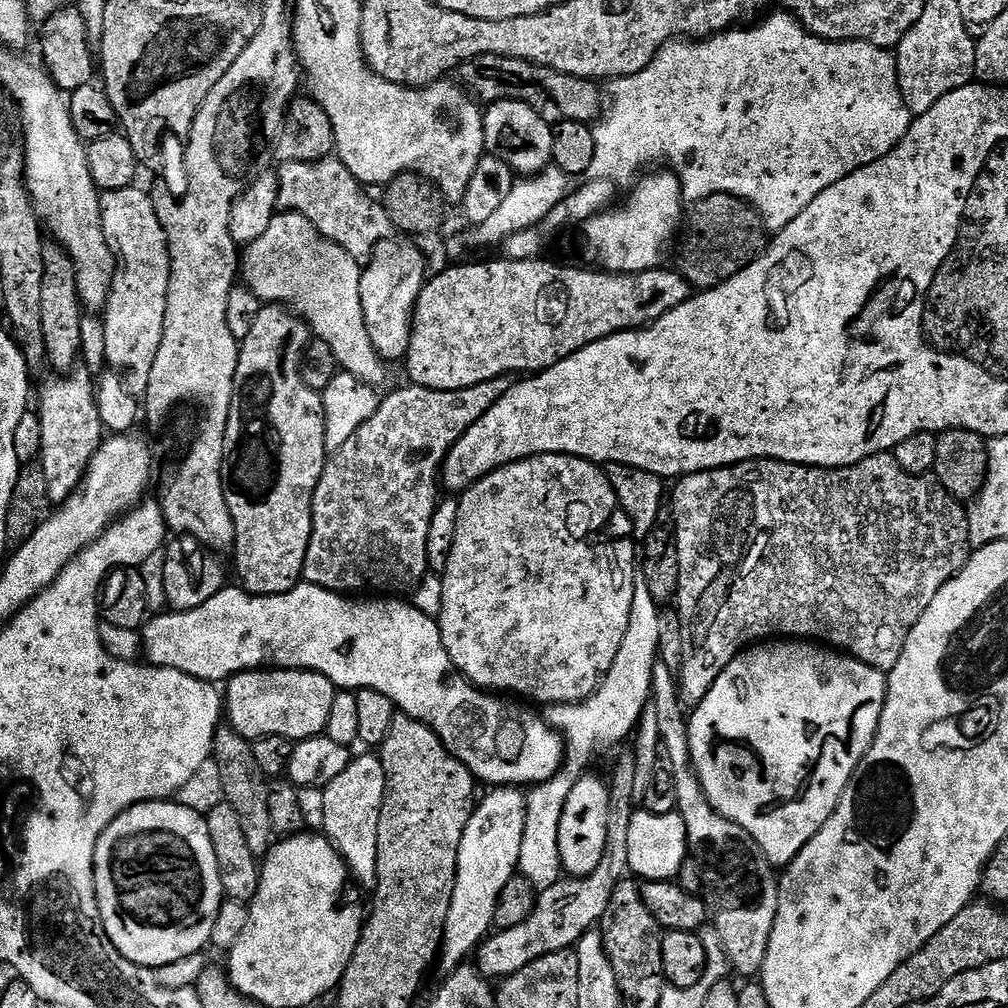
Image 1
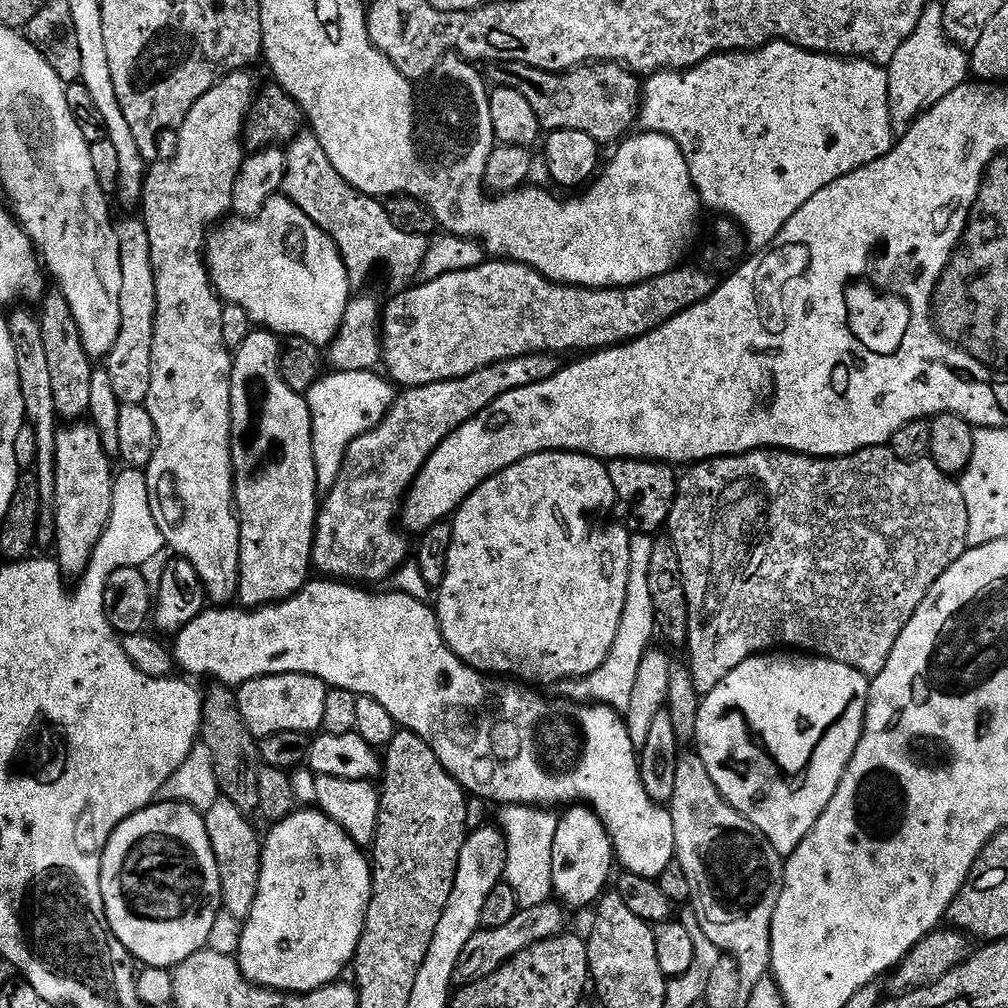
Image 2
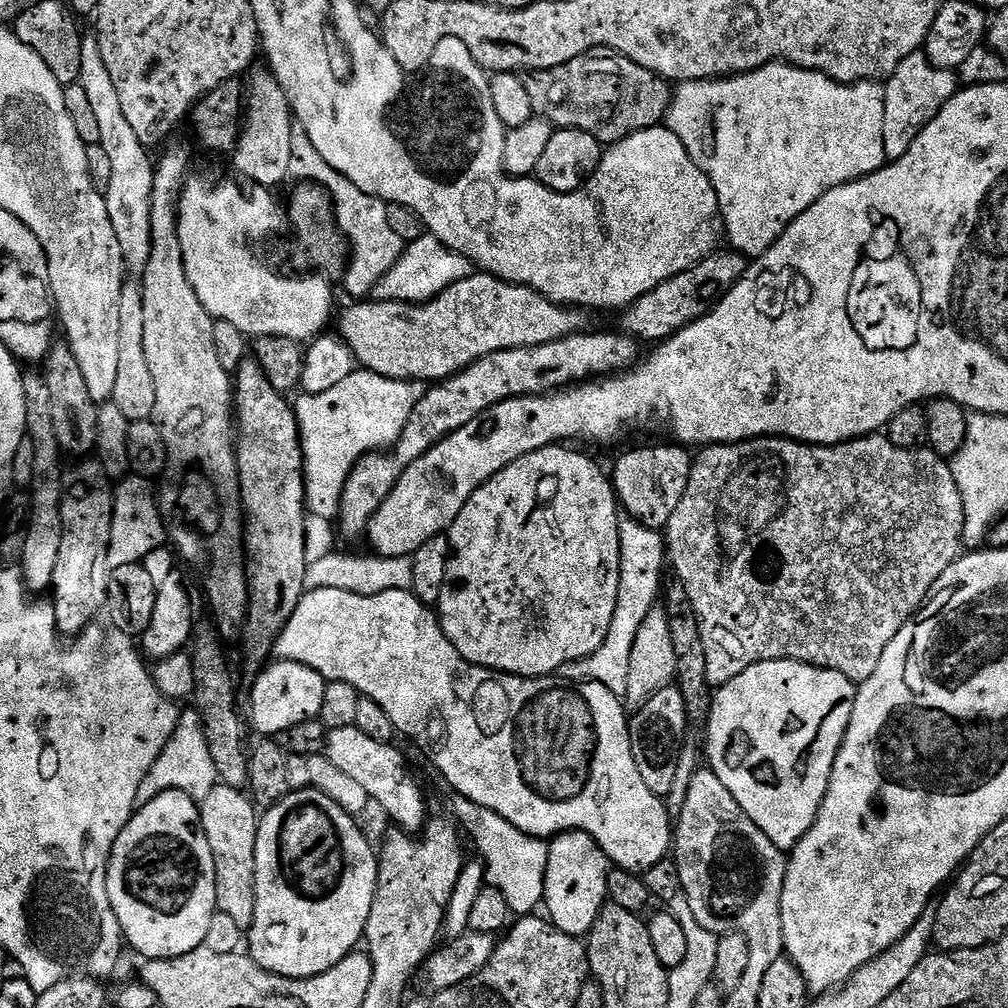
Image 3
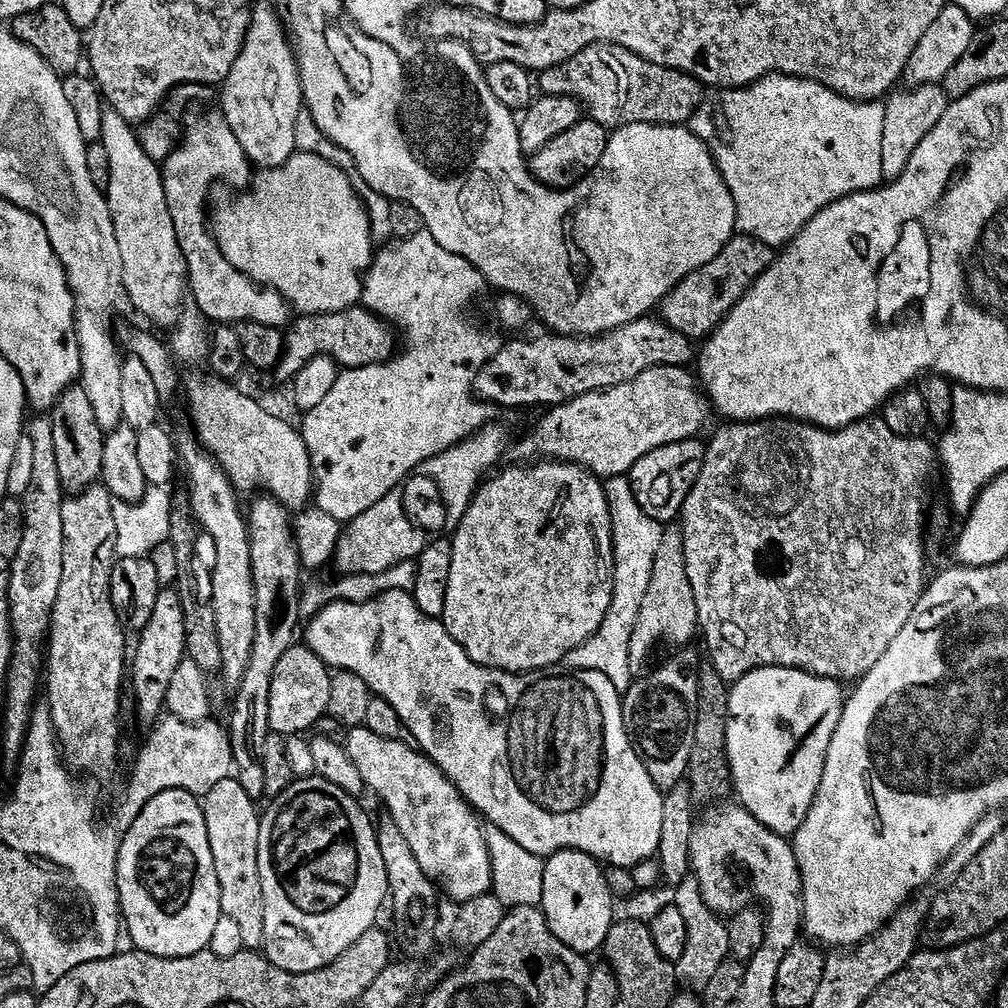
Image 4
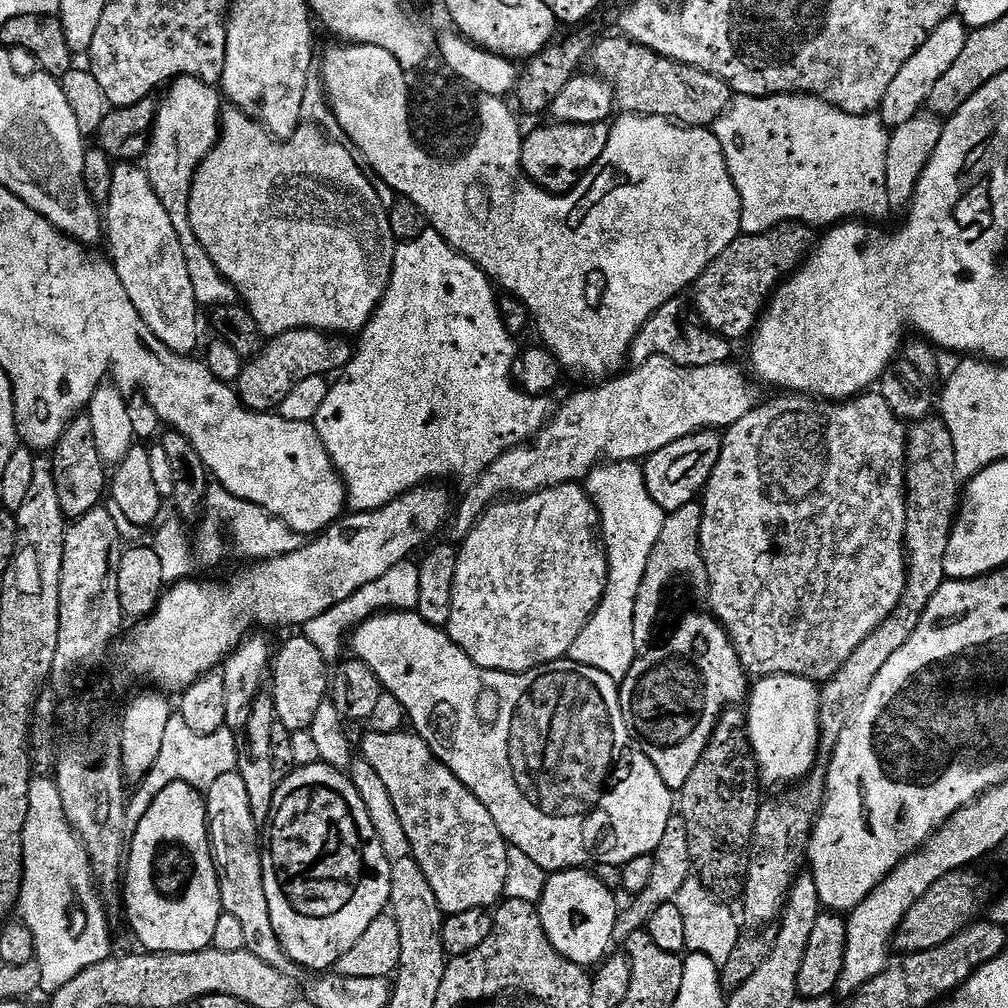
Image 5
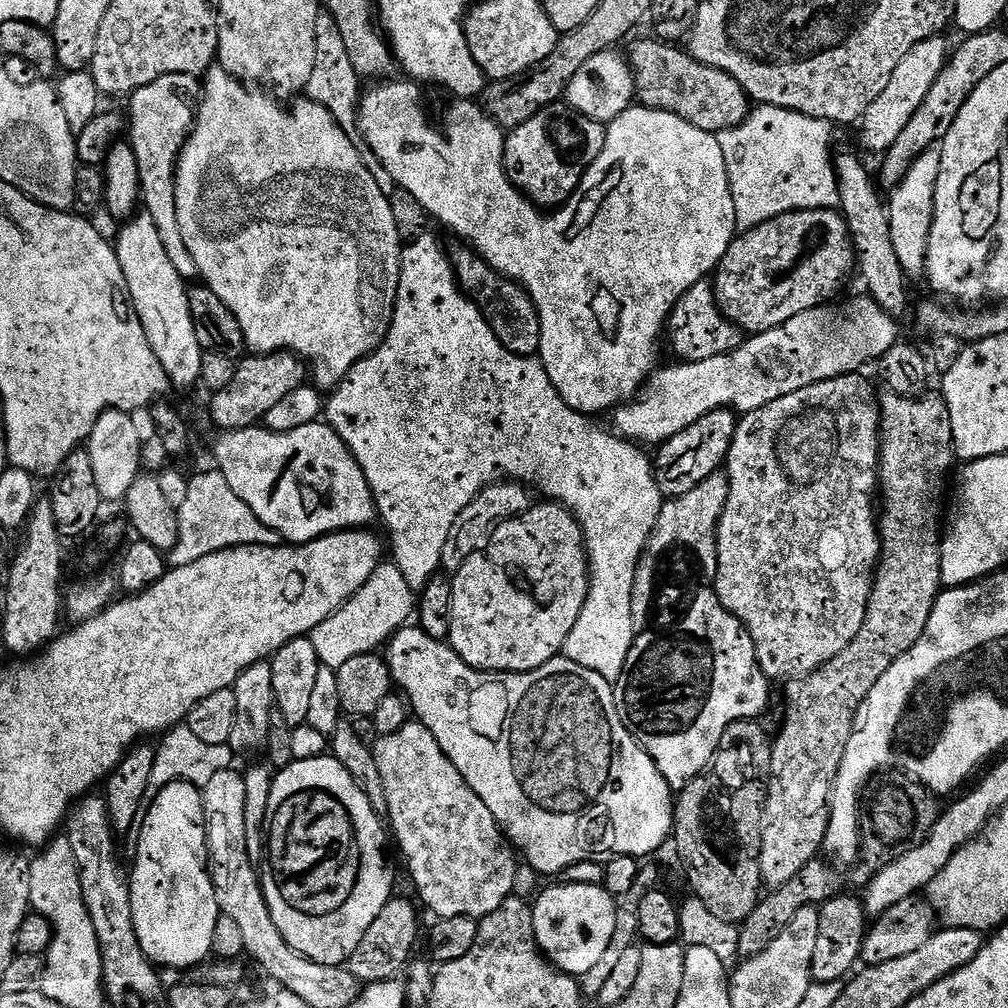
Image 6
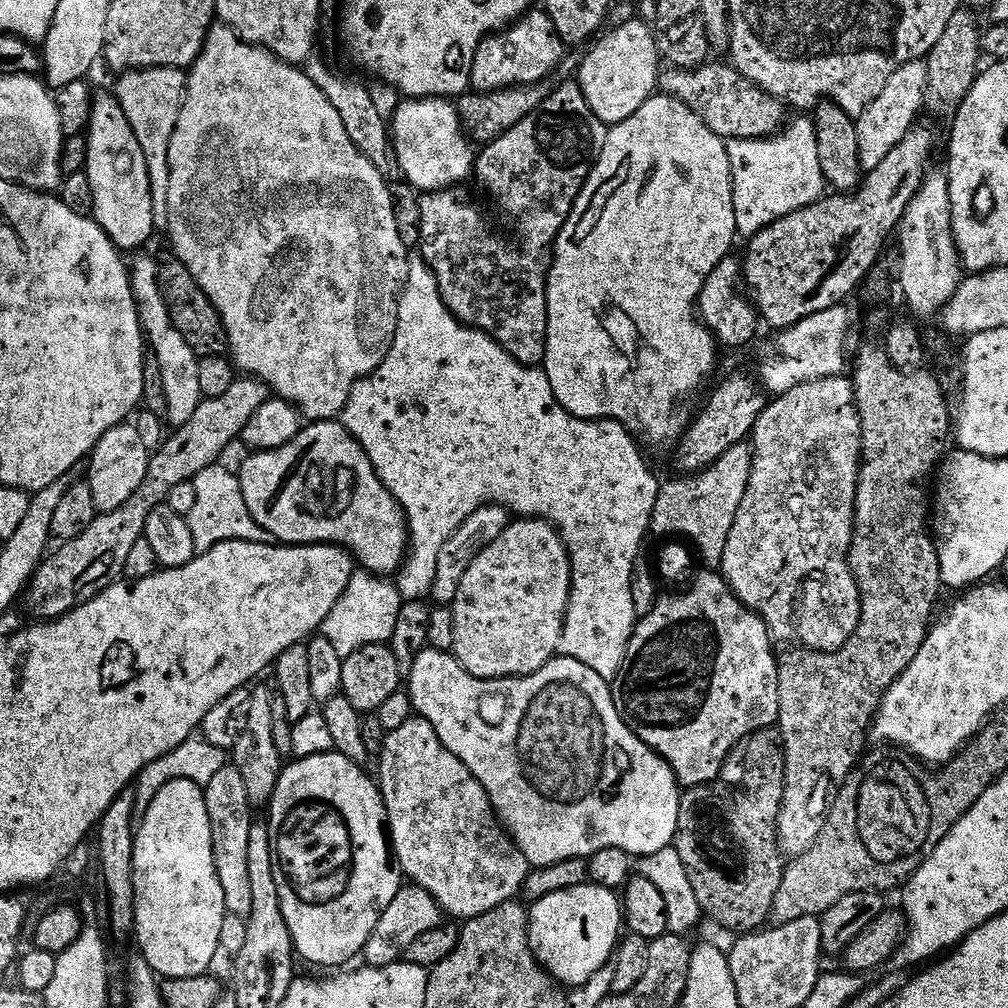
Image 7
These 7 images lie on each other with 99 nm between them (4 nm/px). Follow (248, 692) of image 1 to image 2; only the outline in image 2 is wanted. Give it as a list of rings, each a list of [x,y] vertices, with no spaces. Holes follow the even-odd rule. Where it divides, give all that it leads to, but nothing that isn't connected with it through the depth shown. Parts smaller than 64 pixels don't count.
[[[287,672],[273,676],[259,676],[241,684],[236,692],[236,701],[242,710],[246,726],[257,738],[281,735],[284,731],[316,734],[324,726],[322,717],[326,714],[328,689],[328,685],[316,676]]]

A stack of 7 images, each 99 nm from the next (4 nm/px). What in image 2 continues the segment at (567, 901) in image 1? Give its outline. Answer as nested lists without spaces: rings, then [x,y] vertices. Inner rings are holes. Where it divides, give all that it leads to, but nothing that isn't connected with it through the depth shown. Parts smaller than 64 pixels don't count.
[[[556,902],[521,908],[514,914],[514,918],[510,918],[510,922],[506,922],[506,926],[485,928],[476,932],[474,938],[466,942],[466,950],[462,950],[462,958],[456,967],[455,983],[460,986],[473,984],[475,980],[481,980],[497,972],[503,964],[510,962],[510,958],[522,954],[522,950],[546,938],[561,935],[565,931],[563,911],[565,912],[565,909]]]

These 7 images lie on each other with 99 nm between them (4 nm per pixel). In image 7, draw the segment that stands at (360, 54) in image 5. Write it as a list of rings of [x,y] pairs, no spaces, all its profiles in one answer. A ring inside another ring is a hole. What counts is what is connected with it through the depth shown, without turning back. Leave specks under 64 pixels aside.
[[[657,94],[651,96],[626,122],[611,125],[608,141],[602,154],[592,167],[592,173],[584,183],[584,189],[576,200],[574,210],[556,239],[552,250],[552,259],[548,266],[548,341],[542,365],[550,382],[550,390],[554,390],[554,398],[571,416],[583,420],[589,418],[607,418],[617,420],[623,428],[627,428],[637,441],[649,440],[652,444],[675,445],[684,435],[690,423],[690,415],[680,403],[684,400],[684,392],[690,392],[701,384],[702,380],[716,366],[718,345],[715,336],[700,321],[697,301],[700,291],[710,278],[714,266],[722,262],[733,251],[732,243],[738,240],[736,219],[734,218],[734,194],[732,193],[732,171],[728,146],[720,139],[690,106],[674,99],[672,96]],[[408,98],[390,121],[395,167],[421,193],[442,192],[460,184],[473,171],[477,149],[464,134],[455,103],[448,98]]]

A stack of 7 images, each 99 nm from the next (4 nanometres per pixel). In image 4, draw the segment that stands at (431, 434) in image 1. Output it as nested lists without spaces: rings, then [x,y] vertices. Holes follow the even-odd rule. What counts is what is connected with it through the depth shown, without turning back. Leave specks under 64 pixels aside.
[[[646,315],[640,320],[630,322],[626,326],[616,328],[612,332],[606,332],[603,336],[558,336],[555,334],[543,334],[537,340],[516,340],[520,338],[512,338],[512,341],[505,343],[494,354],[494,358],[490,358],[490,362],[486,362],[486,366],[482,366],[482,370],[478,374],[474,385],[474,392],[479,399],[486,404],[491,404],[497,409],[500,408],[540,408],[539,410],[547,410],[556,407],[557,404],[565,404],[574,398],[578,398],[582,394],[590,394],[591,392],[601,392],[607,388],[614,386],[622,386],[622,382],[634,382],[634,378],[638,378],[638,374],[642,374],[651,368],[658,366],[674,366],[675,368],[682,368],[691,365],[691,360],[694,360],[694,344],[693,341],[688,340],[682,334],[678,334],[678,330],[674,330],[663,320],[653,318],[651,315]]]

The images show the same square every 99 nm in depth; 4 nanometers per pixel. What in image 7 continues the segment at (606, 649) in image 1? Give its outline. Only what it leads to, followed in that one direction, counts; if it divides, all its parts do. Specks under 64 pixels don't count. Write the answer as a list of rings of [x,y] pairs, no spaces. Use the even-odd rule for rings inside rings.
[[[535,518],[513,519],[508,525],[508,529],[498,538],[494,538],[494,542],[490,542],[485,546],[476,555],[474,562],[470,562],[470,570],[466,570],[466,575],[462,577],[462,582],[458,586],[458,594],[450,606],[454,614],[454,646],[452,652],[456,657],[456,661],[472,676],[477,676],[483,680],[507,680],[509,676],[529,676],[538,670],[542,670],[542,666],[549,664],[559,653],[571,589],[572,563],[568,557],[568,547],[564,544],[564,539],[560,537],[560,533],[557,532],[554,525],[546,520]]]

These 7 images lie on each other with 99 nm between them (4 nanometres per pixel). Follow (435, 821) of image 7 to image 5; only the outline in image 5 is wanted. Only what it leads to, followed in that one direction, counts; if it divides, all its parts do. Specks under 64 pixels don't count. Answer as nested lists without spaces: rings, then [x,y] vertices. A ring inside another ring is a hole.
[[[411,730],[394,734],[369,731],[358,748],[386,785],[394,810],[402,818],[406,838],[410,838],[414,858],[418,858],[418,866],[422,866],[440,909],[453,916],[462,914],[462,910],[499,905],[506,886],[510,845],[498,830],[498,822],[490,818],[490,810]]]

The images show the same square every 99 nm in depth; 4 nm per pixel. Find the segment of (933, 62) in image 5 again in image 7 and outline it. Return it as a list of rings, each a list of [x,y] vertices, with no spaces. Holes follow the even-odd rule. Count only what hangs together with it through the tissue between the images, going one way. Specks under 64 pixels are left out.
[[[915,60],[890,74],[890,82],[882,89],[882,94],[866,106],[866,110],[860,116],[855,117],[858,130],[858,158],[860,167],[865,173],[875,170],[902,138],[917,123],[920,112],[925,111],[924,87],[928,85],[928,66],[924,60]]]

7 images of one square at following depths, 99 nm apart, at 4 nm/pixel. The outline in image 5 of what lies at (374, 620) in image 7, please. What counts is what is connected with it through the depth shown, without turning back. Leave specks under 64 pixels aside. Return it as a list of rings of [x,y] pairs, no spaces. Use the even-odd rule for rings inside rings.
[[[407,560],[394,566],[387,574],[382,574],[378,581],[367,583],[362,589],[355,591],[350,598],[340,602],[324,615],[312,619],[302,626],[302,634],[308,641],[318,647],[327,663],[335,665],[342,657],[342,650],[346,648],[348,635],[361,622],[372,616],[380,615],[383,611],[413,611],[418,602],[418,568],[419,565],[412,560]]]

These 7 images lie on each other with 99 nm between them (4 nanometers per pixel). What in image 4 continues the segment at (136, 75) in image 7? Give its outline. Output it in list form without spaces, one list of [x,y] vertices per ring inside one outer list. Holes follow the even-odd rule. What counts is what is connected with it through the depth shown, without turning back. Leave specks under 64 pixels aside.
[[[215,110],[209,116],[204,116],[196,125],[185,131],[181,141],[162,165],[164,173],[164,189],[166,190],[166,206],[170,206],[170,218],[174,218],[174,234],[178,234],[180,249],[184,255],[184,261],[188,267],[188,279],[186,281],[190,300],[195,307],[209,321],[220,326],[235,326],[246,322],[262,322],[266,326],[274,326],[283,329],[290,320],[288,303],[276,292],[269,288],[262,288],[246,274],[242,274],[220,253],[220,247],[216,237],[212,235],[210,227],[210,204],[208,208],[208,195],[212,187],[221,180],[224,184],[236,188],[232,190],[244,190],[251,184],[254,175],[254,165],[248,155],[242,150],[242,142],[234,138],[234,130],[226,122],[223,111]]]

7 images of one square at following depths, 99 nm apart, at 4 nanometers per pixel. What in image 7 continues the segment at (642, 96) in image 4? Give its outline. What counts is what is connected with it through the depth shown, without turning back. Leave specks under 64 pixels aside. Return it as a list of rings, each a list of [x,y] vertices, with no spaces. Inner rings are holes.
[[[705,62],[698,68],[665,67],[660,73],[659,91],[690,106],[690,110],[694,110],[694,114],[725,142],[763,140],[777,135],[778,130],[785,127],[786,105],[782,101],[766,94],[757,84],[751,84],[731,63],[712,63]]]

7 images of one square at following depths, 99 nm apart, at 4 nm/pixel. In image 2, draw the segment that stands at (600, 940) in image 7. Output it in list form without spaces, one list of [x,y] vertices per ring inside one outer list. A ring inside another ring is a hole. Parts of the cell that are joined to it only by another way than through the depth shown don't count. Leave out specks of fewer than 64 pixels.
[[[572,806],[563,813],[558,822],[558,834],[554,834],[554,866],[552,867],[552,890],[564,906],[584,908],[595,905],[604,895],[613,879],[614,853],[612,839],[603,822],[587,806]]]

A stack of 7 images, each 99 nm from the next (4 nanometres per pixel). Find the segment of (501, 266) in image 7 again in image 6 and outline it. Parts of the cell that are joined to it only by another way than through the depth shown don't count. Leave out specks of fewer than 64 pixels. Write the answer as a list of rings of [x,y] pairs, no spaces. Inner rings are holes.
[[[567,103],[543,108],[530,122],[511,129],[504,137],[504,169],[510,182],[533,204],[552,210],[576,193],[586,170],[602,154],[605,125],[578,114]],[[467,246],[451,249],[452,268],[456,271],[456,283],[468,299],[473,300],[484,315],[484,321],[494,330],[498,342],[515,356],[536,356],[540,351],[540,319],[538,310],[530,298],[528,289],[493,272],[480,255]]]

